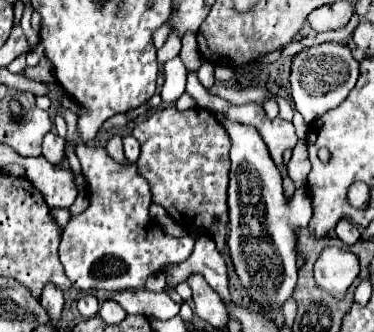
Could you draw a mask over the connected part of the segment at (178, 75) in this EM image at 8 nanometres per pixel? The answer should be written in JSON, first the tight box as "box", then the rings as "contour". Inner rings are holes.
{"box":[162,56,186,104],"contour":[[[176,56],[164,64],[164,70],[166,70],[166,80],[162,86],[162,100],[166,104],[172,104],[182,96],[186,88],[186,66],[180,60],[180,56]]]}

